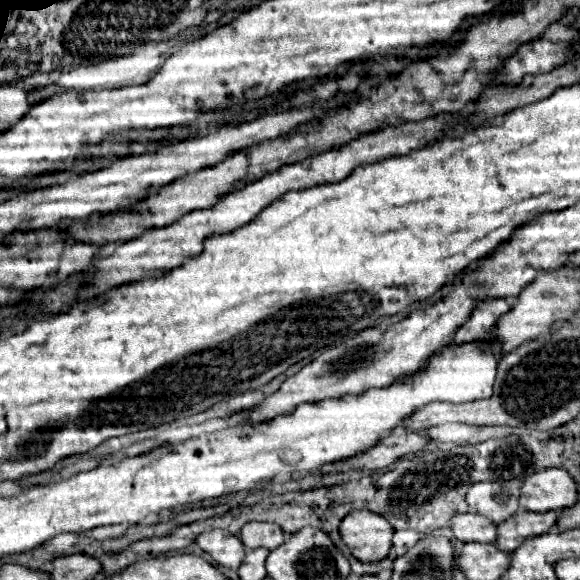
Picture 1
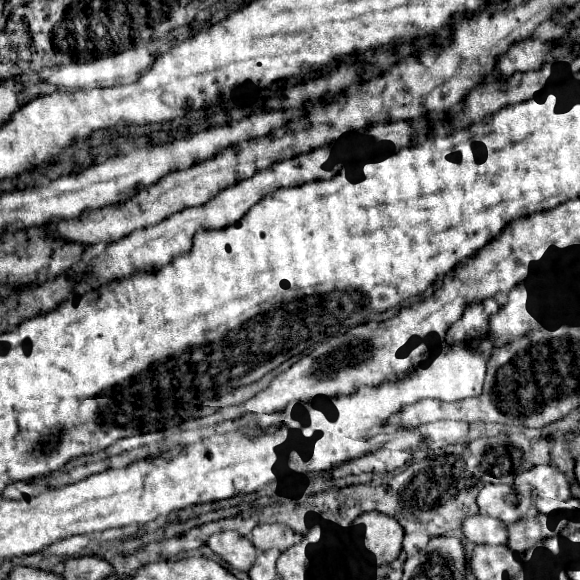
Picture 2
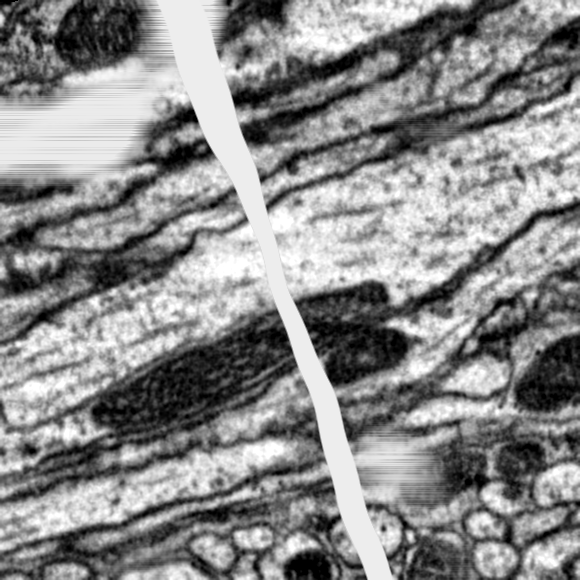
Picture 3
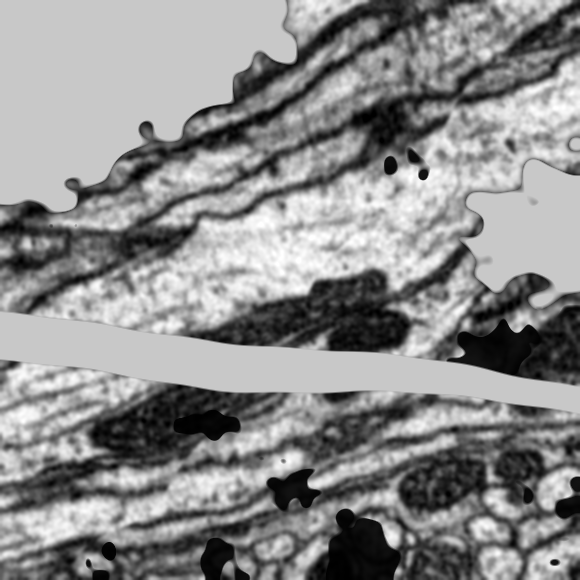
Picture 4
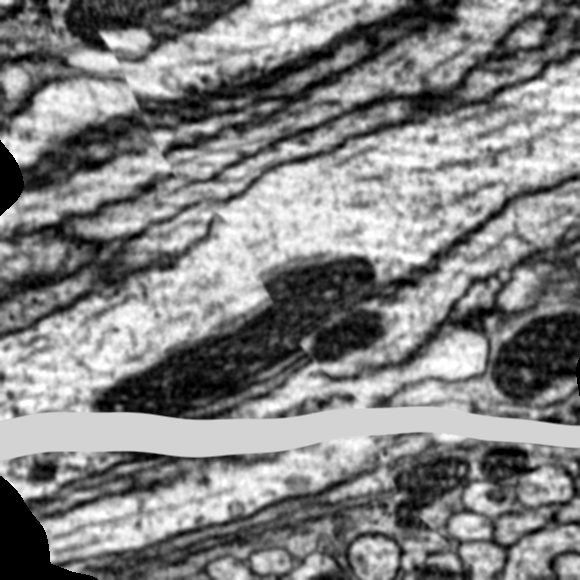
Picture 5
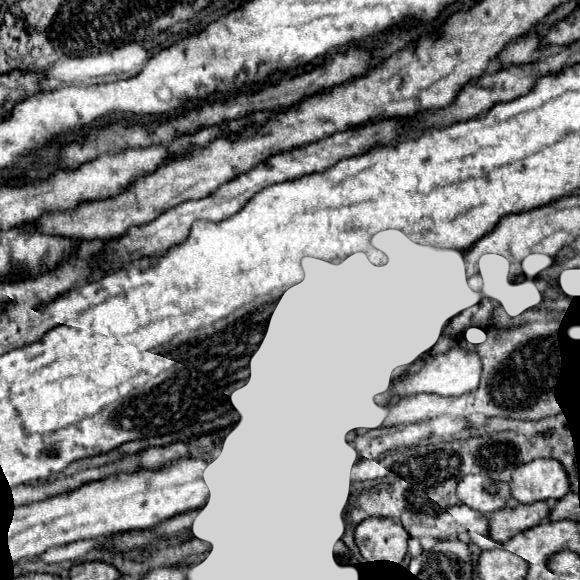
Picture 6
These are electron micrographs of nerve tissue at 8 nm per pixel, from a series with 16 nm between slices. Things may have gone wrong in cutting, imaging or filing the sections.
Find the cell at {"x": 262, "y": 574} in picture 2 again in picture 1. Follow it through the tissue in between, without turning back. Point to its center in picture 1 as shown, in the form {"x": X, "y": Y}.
{"x": 253, "y": 571}

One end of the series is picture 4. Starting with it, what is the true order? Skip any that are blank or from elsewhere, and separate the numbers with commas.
4, 3, 6, 5, 2, 1

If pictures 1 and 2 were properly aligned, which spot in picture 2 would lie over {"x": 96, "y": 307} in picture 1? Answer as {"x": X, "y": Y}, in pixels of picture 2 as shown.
{"x": 86, "y": 305}

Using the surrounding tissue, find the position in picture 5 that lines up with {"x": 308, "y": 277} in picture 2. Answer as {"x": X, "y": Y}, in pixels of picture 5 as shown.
{"x": 311, "y": 247}

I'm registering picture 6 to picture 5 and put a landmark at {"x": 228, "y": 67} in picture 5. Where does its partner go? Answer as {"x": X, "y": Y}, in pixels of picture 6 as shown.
{"x": 222, "y": 72}

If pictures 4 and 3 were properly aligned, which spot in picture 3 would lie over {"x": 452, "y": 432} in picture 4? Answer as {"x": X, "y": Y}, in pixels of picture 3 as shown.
{"x": 456, "y": 425}

